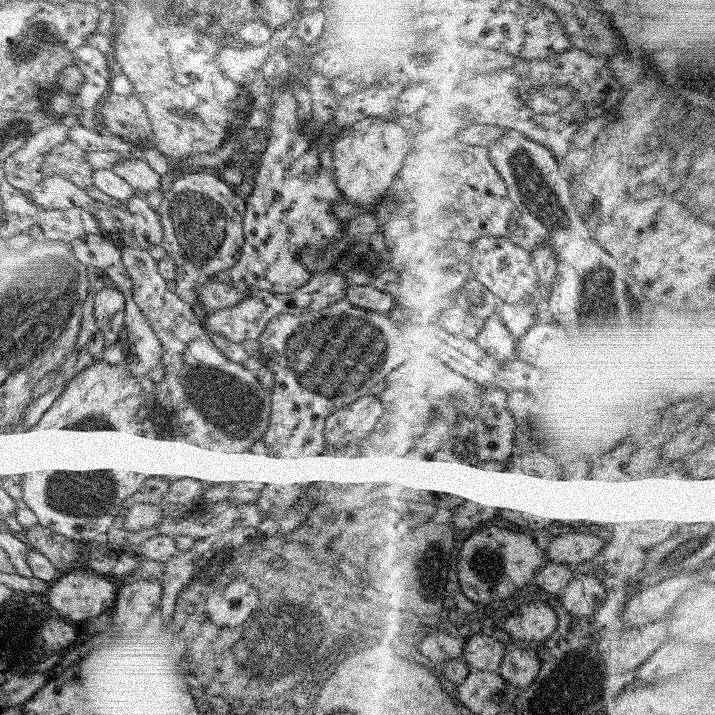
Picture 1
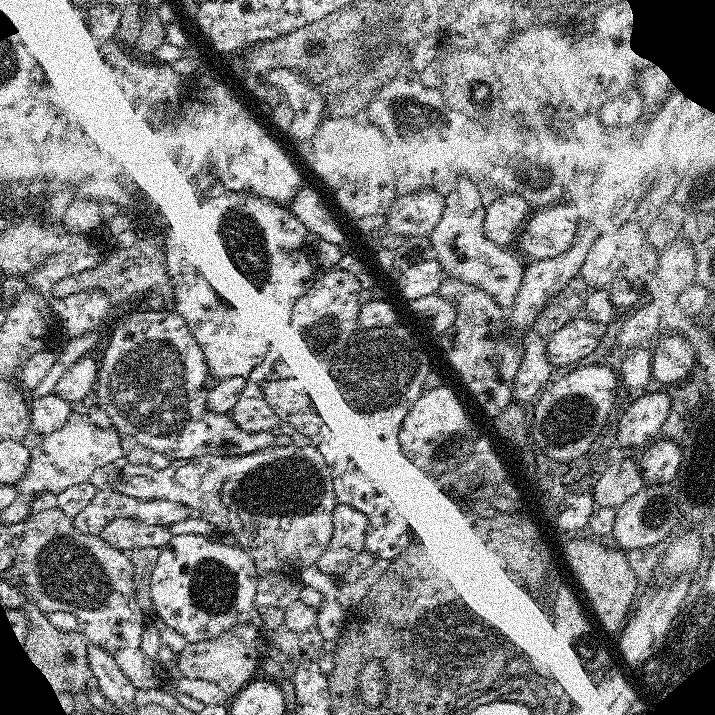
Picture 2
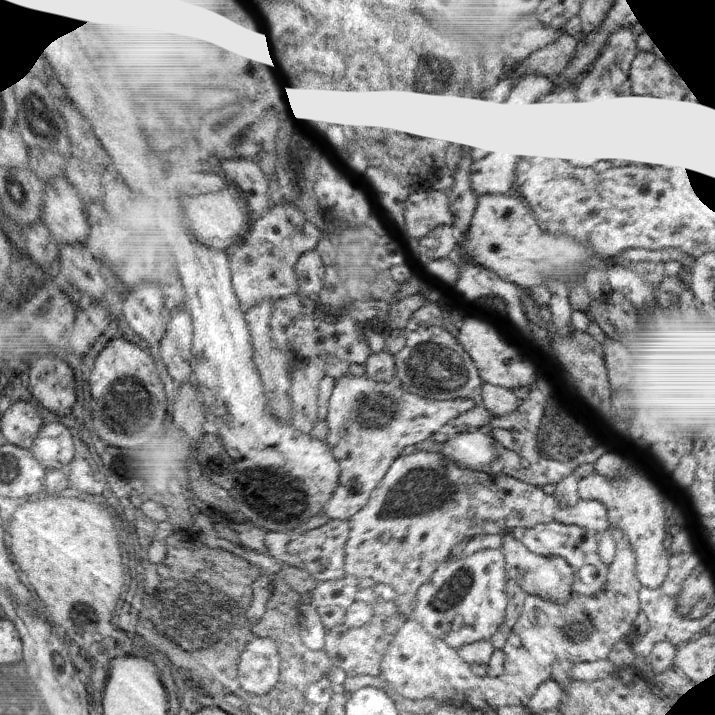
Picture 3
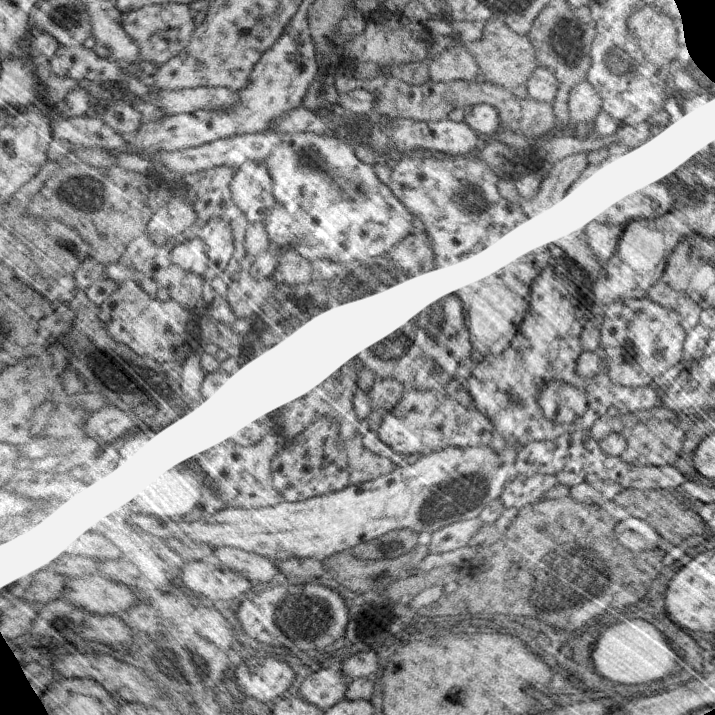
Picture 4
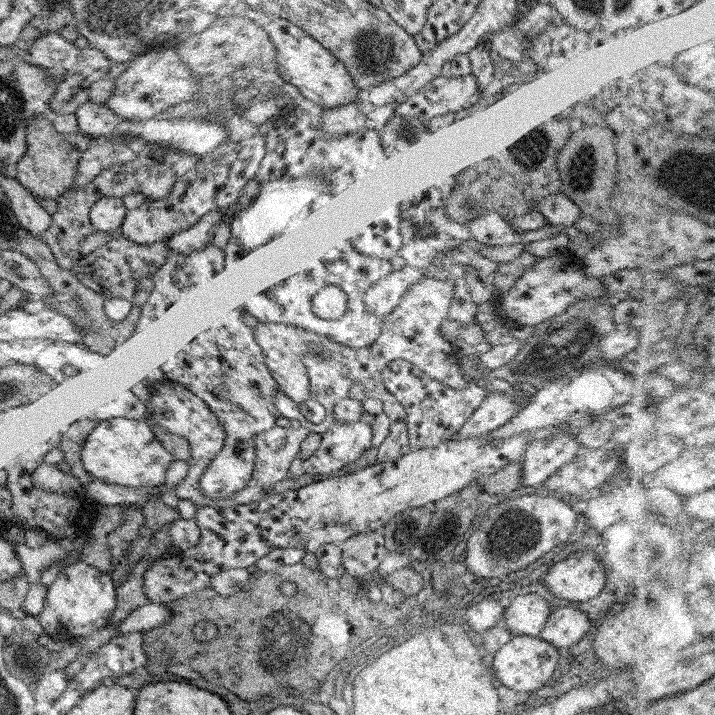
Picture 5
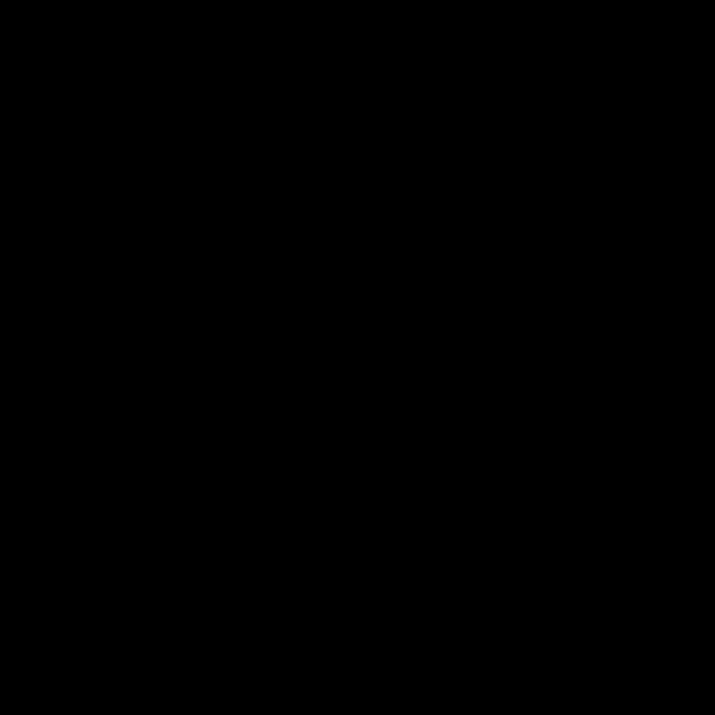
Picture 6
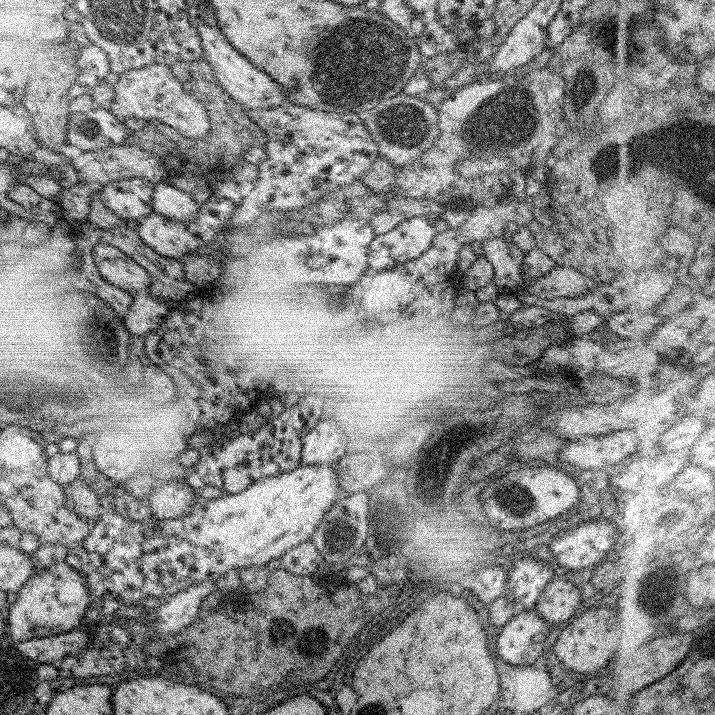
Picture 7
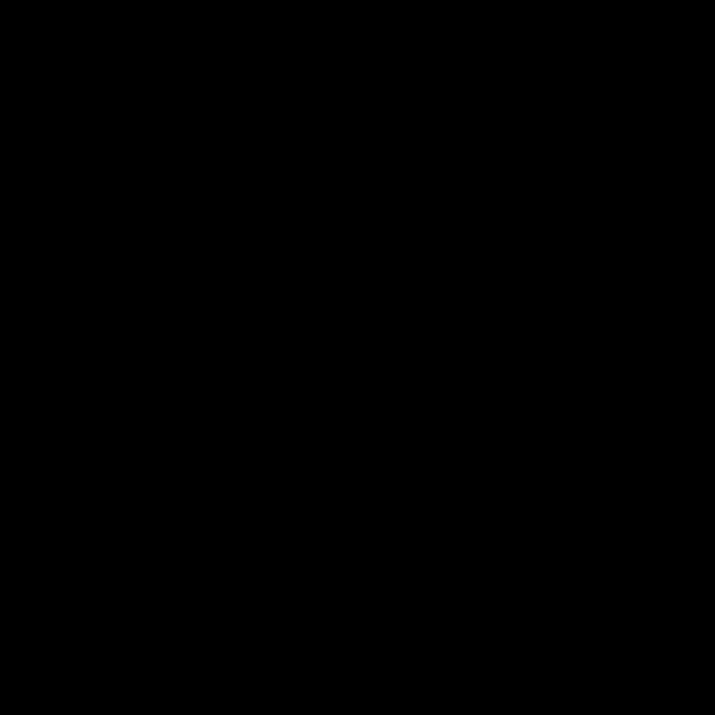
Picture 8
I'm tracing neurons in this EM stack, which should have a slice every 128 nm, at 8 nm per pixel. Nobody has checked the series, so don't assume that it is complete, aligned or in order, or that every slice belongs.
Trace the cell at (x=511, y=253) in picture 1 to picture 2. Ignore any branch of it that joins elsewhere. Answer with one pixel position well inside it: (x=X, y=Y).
(x=415, y=216)

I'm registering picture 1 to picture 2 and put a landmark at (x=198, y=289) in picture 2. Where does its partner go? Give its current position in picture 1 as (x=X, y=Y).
(x=271, y=202)

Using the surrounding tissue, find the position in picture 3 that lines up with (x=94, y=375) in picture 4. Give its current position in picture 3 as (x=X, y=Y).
(x=288, y=135)

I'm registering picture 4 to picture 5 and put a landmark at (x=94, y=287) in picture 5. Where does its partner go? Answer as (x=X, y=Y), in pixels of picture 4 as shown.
(x=541, y=168)

